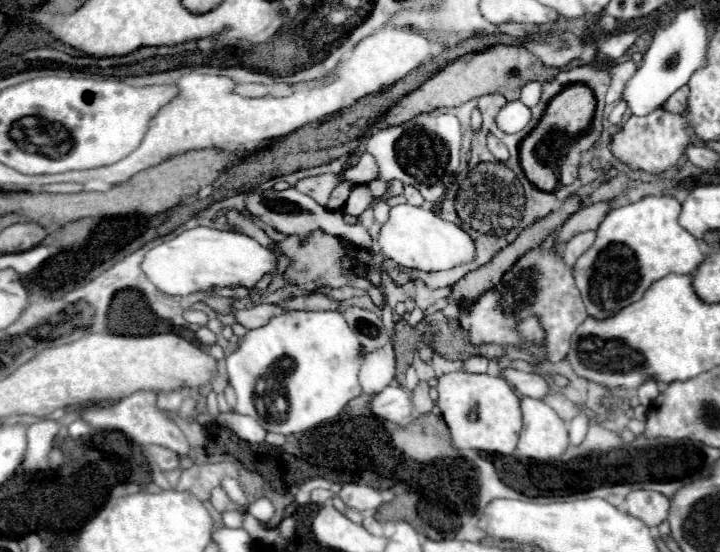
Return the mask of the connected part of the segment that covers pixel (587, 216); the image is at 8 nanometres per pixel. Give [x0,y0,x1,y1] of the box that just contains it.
[559,202,611,242]

